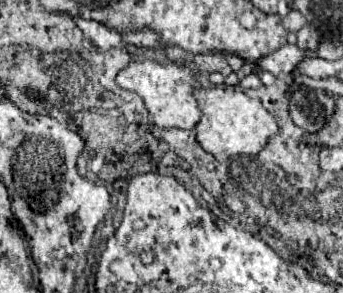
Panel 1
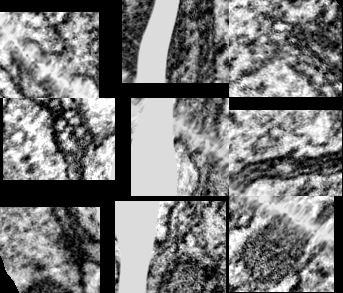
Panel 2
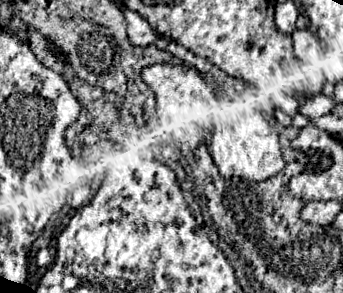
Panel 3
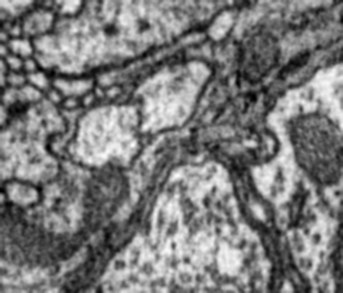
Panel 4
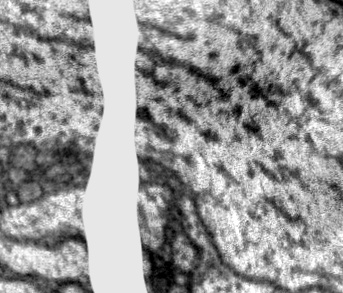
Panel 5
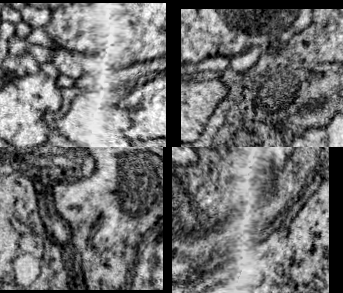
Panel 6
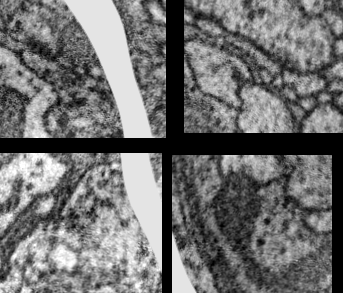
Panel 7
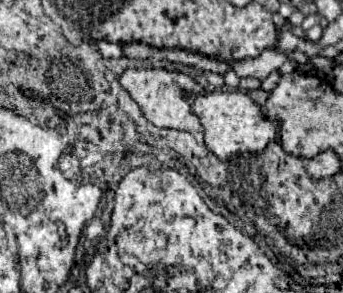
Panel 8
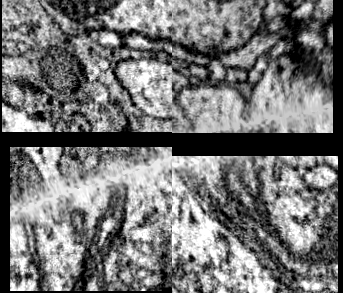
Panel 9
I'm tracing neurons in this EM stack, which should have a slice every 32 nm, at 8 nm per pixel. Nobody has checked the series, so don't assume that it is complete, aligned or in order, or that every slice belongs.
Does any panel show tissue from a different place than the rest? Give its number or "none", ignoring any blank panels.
5

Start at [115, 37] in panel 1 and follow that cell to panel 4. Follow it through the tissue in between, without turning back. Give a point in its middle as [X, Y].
[223, 21]

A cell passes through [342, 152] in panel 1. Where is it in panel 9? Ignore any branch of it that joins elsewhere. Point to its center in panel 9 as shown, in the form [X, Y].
[324, 176]

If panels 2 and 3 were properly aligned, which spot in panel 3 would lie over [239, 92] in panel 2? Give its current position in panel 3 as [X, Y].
[156, 218]

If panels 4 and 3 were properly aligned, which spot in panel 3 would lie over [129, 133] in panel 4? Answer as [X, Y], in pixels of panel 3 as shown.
[223, 135]

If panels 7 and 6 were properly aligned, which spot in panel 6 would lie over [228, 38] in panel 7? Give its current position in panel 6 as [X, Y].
[189, 70]

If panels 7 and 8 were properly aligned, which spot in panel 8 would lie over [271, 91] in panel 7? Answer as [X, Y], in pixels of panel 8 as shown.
[228, 92]

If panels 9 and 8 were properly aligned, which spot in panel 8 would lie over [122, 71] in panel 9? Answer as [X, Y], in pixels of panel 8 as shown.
[128, 82]

